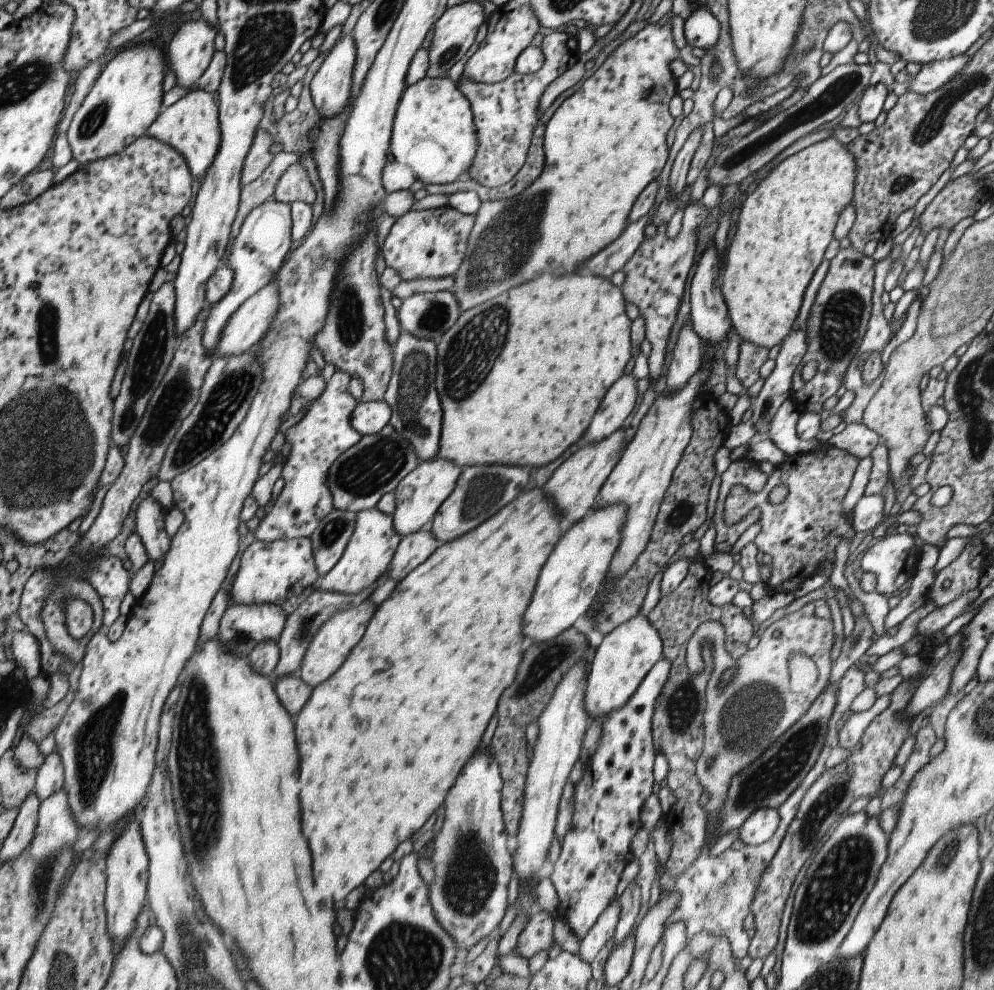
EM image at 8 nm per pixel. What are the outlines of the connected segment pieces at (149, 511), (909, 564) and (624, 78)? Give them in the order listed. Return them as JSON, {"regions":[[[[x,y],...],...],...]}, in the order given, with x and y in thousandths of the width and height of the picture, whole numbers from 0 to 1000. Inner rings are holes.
{"regions":[[[[152,500],[144,503],[136,515],[136,539],[146,555],[147,563],[159,570],[166,564],[172,543],[165,535],[162,511]]],[[[899,536],[877,548],[864,566],[864,576],[878,580],[880,598],[896,600],[920,580],[926,548],[911,536]]],[[[672,21],[671,24],[663,26],[660,24],[651,24],[647,30],[643,30],[639,36],[635,36],[633,40],[625,42],[615,55],[610,56],[605,66],[593,77],[590,81],[587,81],[585,88],[576,93],[573,97],[568,99],[565,104],[560,108],[553,120],[548,126],[548,133],[546,134],[546,154],[548,164],[540,177],[540,180],[534,184],[534,186],[528,188],[520,198],[514,198],[510,202],[495,202],[492,198],[485,198],[485,201],[481,209],[478,209],[476,215],[476,228],[474,228],[474,234],[470,238],[469,255],[460,271],[460,275],[456,277],[456,297],[458,305],[464,313],[470,313],[474,309],[480,309],[482,305],[486,305],[488,301],[478,301],[478,291],[494,291],[494,289],[502,289],[506,287],[510,293],[514,289],[520,289],[532,281],[538,281],[542,277],[570,277],[574,275],[576,271],[580,271],[580,267],[587,267],[587,263],[593,263],[595,259],[601,257],[608,248],[611,248],[614,244],[617,244],[620,240],[625,238],[629,228],[631,228],[629,222],[631,222],[631,216],[633,216],[633,210],[635,206],[639,204],[643,195],[655,182],[661,180],[667,167],[669,166],[672,158],[671,141],[669,142],[669,135],[673,133],[675,125],[677,125],[677,119],[673,115],[672,105],[673,101],[677,99],[677,95],[681,94],[680,80],[673,71],[673,63],[675,59],[681,59],[684,57],[684,52],[679,47],[677,43],[677,34],[675,33],[675,24]],[[522,255],[526,255],[524,259],[530,261],[528,267],[522,267]],[[510,269],[512,273],[516,273],[516,277],[524,277],[524,279],[512,279],[512,277],[504,277],[504,275],[510,275]]]]}

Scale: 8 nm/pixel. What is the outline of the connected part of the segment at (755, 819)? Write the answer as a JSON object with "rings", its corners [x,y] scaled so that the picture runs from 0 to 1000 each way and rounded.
{"rings":[[[764,815],[744,832],[742,846],[748,854],[768,853],[776,846],[783,832],[784,822],[780,815]]]}

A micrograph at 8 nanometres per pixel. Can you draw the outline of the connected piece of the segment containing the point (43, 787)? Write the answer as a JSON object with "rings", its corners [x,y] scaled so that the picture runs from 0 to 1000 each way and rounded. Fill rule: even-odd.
{"rings":[[[57,758],[51,759],[36,777],[34,784],[34,800],[39,809],[51,804],[55,798],[61,796],[63,790],[63,772],[59,768]]]}

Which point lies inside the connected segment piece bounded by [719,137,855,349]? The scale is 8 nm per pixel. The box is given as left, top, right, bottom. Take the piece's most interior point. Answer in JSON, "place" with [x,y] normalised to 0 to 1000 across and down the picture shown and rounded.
{"place":[788,229]}

